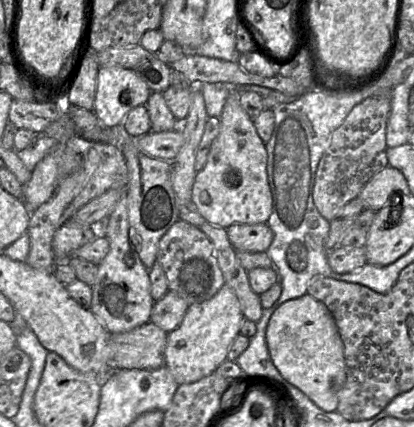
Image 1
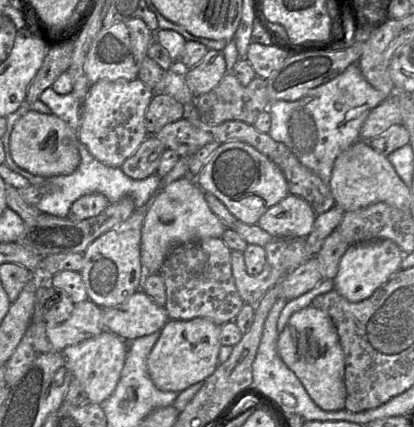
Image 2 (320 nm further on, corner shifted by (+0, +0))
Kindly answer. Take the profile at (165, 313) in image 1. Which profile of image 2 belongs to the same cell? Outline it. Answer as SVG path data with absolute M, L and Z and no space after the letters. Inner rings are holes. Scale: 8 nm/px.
M138 290L123 303L103 309L103 324L107 330L116 334L125 341L160 331L169 321L166 309L156 304L144 291Z

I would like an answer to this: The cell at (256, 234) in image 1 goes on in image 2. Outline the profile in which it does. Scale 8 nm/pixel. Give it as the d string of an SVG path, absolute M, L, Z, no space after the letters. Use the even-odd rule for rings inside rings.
M288 194L263 214L257 225L274 238L306 238L312 231L316 216L306 200Z

